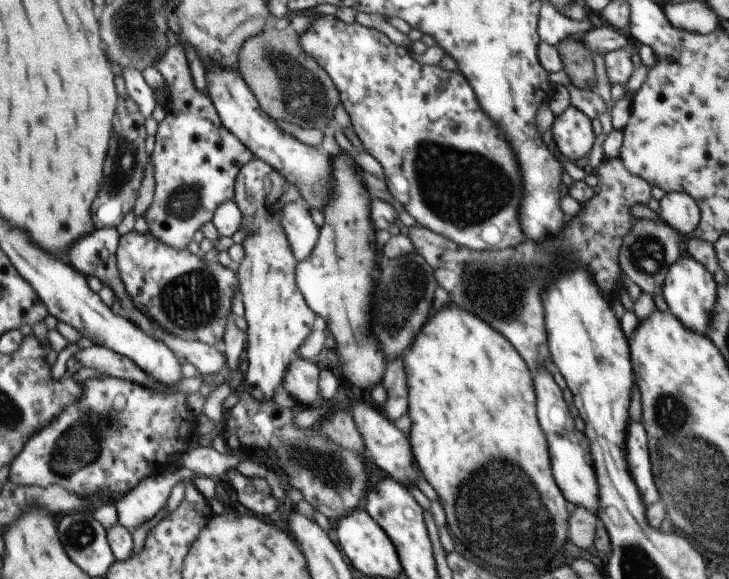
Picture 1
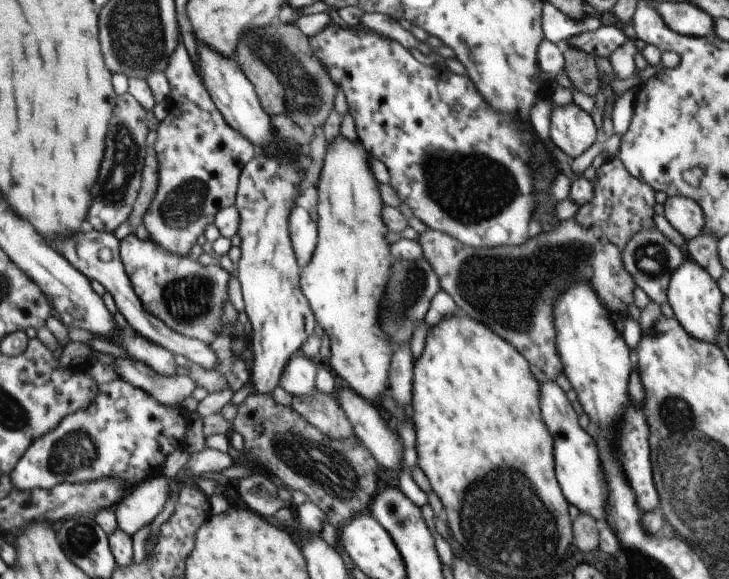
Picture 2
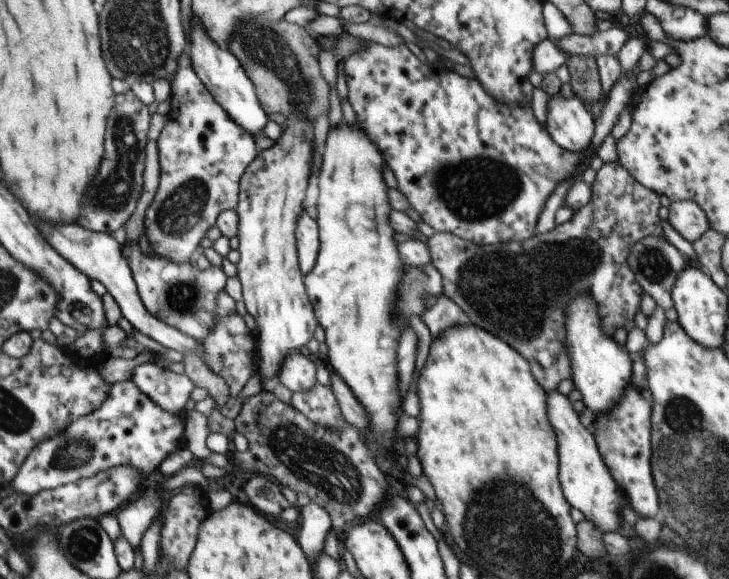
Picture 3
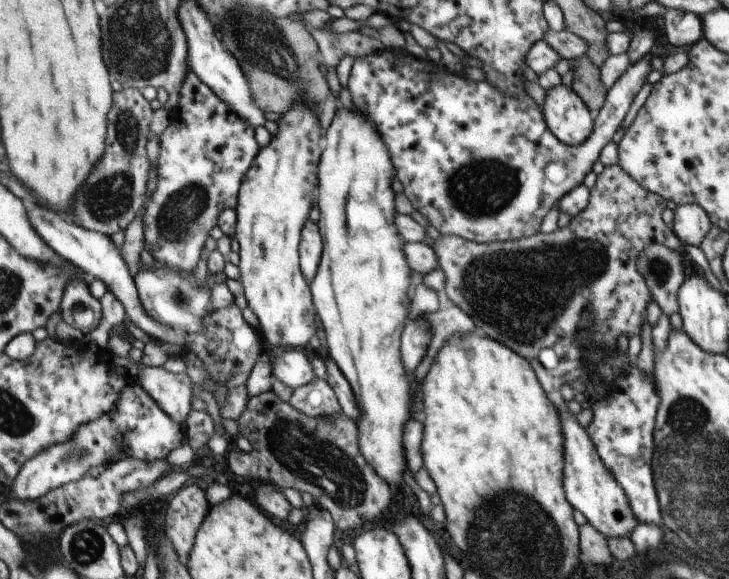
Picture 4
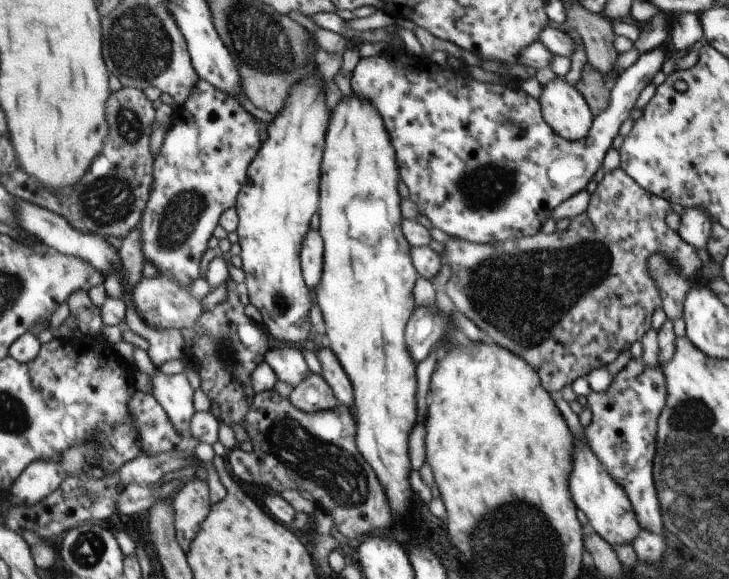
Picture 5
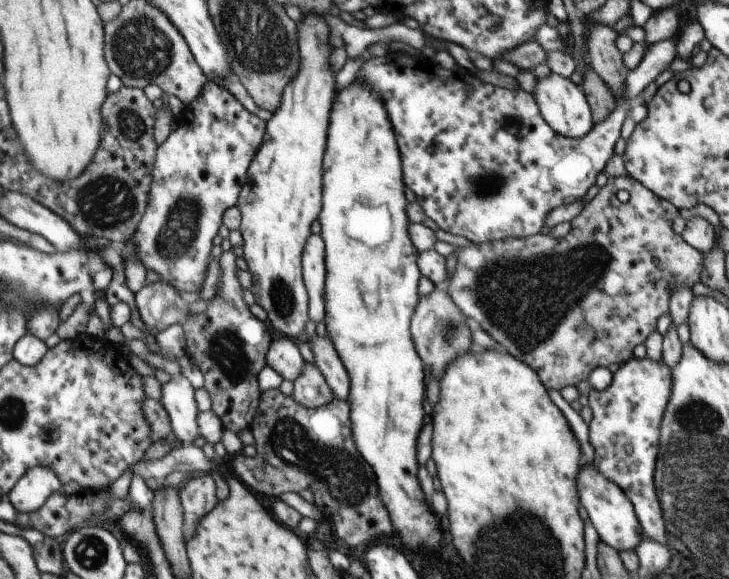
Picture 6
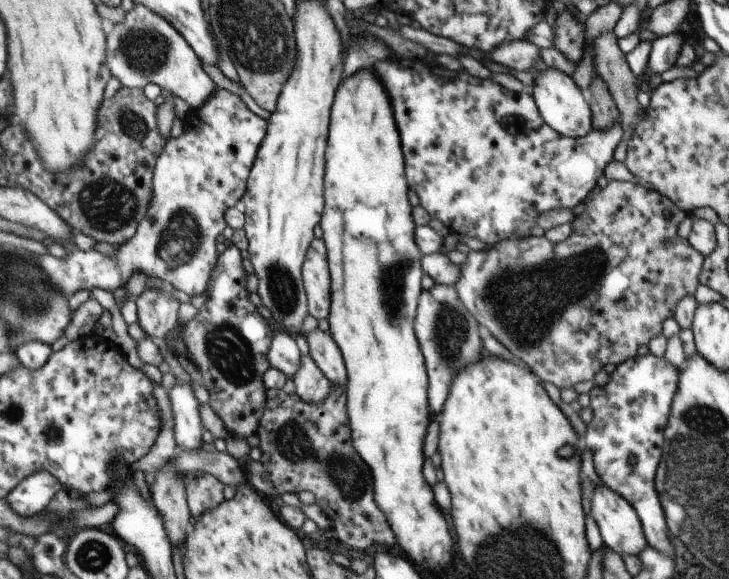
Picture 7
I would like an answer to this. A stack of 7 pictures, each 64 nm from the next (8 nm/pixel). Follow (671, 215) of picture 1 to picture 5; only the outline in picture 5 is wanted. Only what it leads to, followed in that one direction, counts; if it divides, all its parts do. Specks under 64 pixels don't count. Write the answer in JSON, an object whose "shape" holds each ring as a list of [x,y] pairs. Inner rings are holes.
{"shape":[[[697,207],[685,209],[681,215],[678,234],[695,249],[707,248],[711,233],[711,221]]]}

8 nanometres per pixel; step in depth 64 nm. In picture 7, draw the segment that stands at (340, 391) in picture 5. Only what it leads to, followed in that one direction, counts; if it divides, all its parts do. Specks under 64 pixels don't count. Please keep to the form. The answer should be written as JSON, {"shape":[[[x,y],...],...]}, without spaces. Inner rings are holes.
{"shape":[[[319,327],[304,333],[309,344],[309,355],[322,369],[326,378],[337,387],[347,384],[347,368],[340,350],[330,332],[324,332]]]}

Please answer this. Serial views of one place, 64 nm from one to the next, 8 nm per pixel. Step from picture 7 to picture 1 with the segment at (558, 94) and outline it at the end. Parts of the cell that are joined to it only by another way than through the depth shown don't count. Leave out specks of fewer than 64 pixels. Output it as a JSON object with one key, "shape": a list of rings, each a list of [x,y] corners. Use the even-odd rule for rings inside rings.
{"shape":[[[573,105],[555,114],[551,131],[553,141],[564,158],[579,165],[584,162],[583,157],[591,152],[596,138],[592,119]]]}

